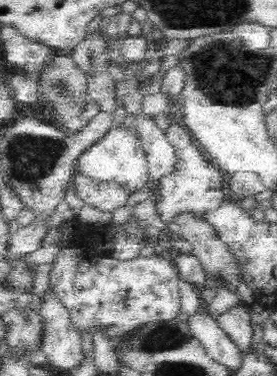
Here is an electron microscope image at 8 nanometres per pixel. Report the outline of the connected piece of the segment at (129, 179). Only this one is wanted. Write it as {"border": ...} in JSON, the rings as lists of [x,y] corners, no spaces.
{"border":[[[126,124],[111,126],[88,150],[80,154],[78,168],[82,173],[98,180],[112,181],[130,191],[130,194],[150,184],[147,178],[148,165],[140,133],[136,128],[128,128]]]}

